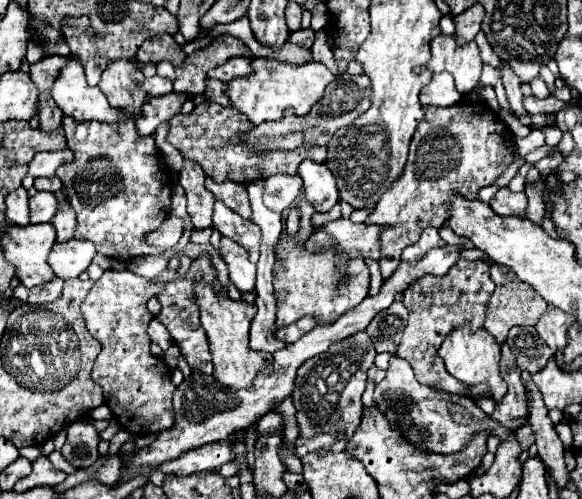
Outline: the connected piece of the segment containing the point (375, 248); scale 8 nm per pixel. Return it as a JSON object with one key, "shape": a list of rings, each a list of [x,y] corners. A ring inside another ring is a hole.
{"shape":[[[339,219],[329,225],[325,225],[319,233],[315,233],[307,249],[319,251],[331,245],[331,239],[339,245],[341,253],[349,253],[357,257],[361,253],[363,257],[379,261],[381,257],[381,225],[367,225],[367,223],[353,223],[349,219]]]}

